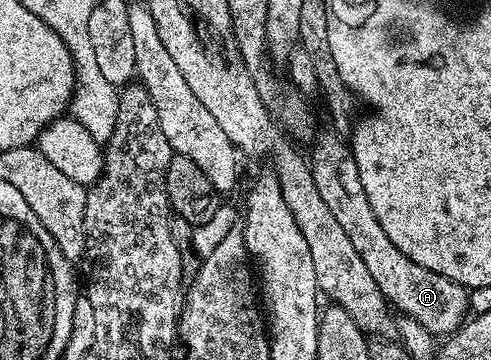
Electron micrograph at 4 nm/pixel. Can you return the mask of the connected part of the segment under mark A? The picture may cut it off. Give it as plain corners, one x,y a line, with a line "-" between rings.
317,131
315,140
311,141
312,156
310,155
310,167
314,186
318,186
318,194
326,206
330,206
330,214
338,218
338,223
342,225
342,230
346,233
346,238
350,238
354,250
366,262
366,270
370,270
370,278
378,286
378,290
383,294
389,305
396,307
399,313
414,318
414,322
422,322
426,330
430,330
437,338
447,337
456,331
464,323
470,312
470,292
462,287
458,282
446,278
442,274
434,274
434,270
426,270
426,266
418,266
418,262
410,262
390,238
386,238
386,230
378,226
378,218
374,218
374,210
370,210
370,198
366,198
366,190
362,186
362,178
358,174
358,162
354,162
354,154
349,141
344,140
336,132

